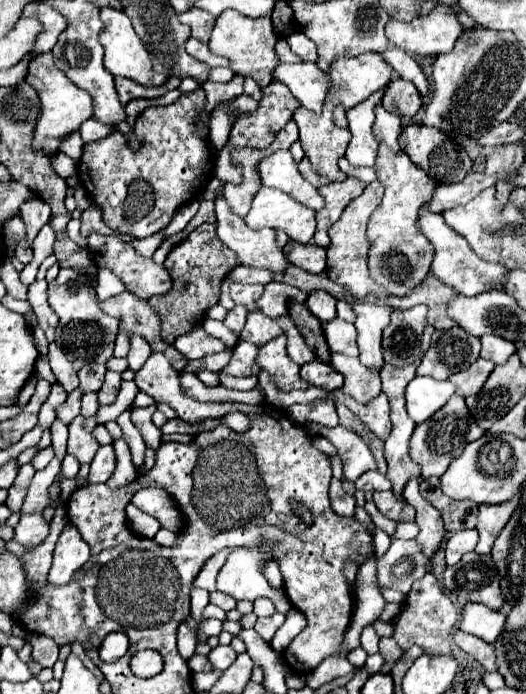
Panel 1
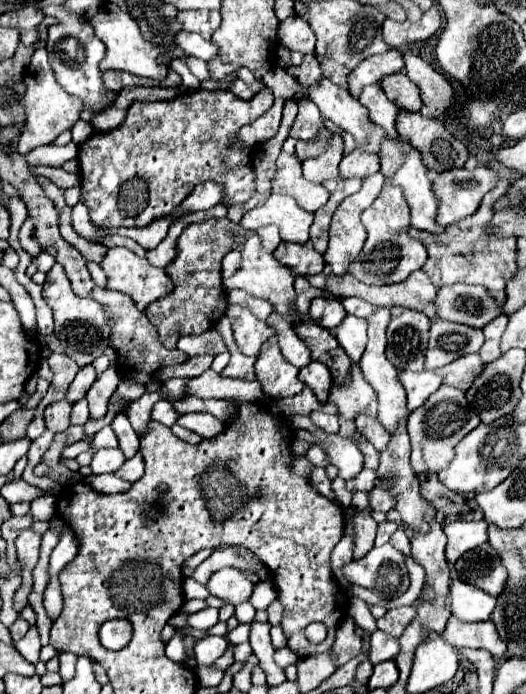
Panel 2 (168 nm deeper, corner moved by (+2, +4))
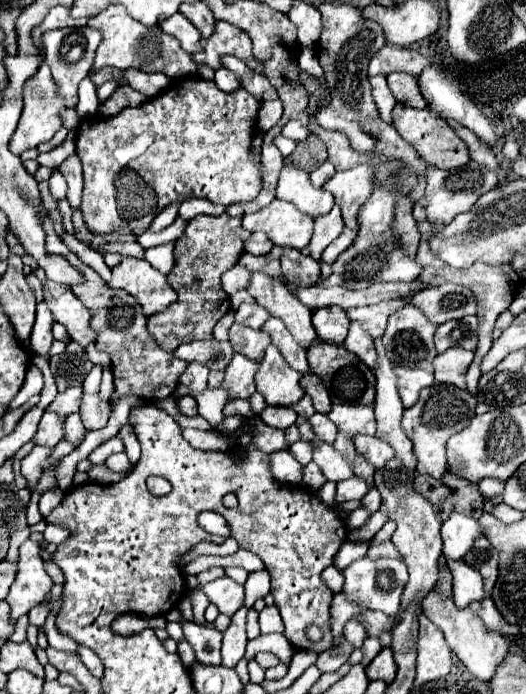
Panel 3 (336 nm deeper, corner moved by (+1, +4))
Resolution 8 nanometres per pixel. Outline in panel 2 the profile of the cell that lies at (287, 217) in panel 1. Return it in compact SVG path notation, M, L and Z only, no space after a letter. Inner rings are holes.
M271 193L261 207L247 211L239 225L243 229L259 229L265 225L277 225L283 241L307 243L311 223L313 223L313 213L303 211L293 197Z

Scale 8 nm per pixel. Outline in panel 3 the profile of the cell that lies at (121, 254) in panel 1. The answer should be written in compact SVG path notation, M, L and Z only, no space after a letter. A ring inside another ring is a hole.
M126 257L112 269L112 281L108 285L136 297L146 317L164 311L176 301L176 291L170 287L166 275L156 271L146 259Z

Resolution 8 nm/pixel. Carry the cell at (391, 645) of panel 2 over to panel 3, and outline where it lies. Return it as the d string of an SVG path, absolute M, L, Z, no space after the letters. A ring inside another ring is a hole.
M366 637L364 639L364 645L362 645L362 653L364 653L362 665L366 667L380 653L380 649L382 649L382 645L380 645L380 641L376 637Z

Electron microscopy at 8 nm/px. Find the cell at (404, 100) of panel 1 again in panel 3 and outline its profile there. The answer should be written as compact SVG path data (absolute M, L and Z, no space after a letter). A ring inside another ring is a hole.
M390 73L388 75L388 85L390 85L396 101L400 101L404 105L410 105L414 109L424 109L426 107L426 101L420 93L418 81L412 75L408 75L408 73Z

